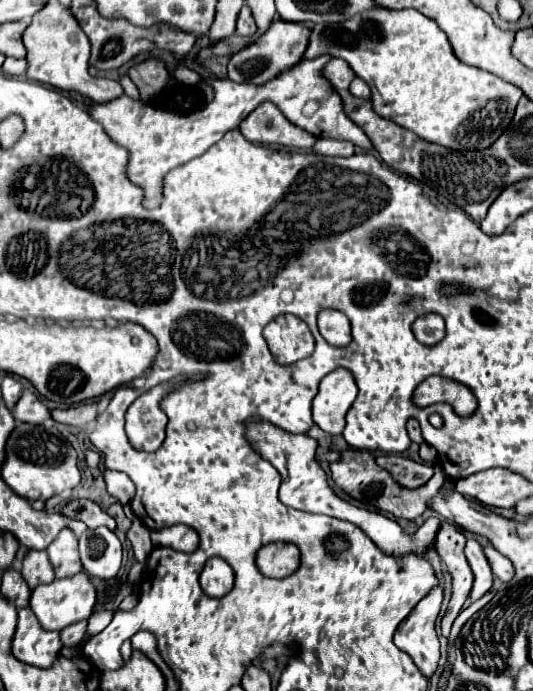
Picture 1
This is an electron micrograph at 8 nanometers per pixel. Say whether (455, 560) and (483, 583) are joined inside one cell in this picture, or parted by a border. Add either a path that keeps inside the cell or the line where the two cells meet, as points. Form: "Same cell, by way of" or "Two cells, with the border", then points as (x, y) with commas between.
Two cells, with the border (469, 536), (464, 550), (467, 561), (471, 566), (472, 574), (474, 576), (474, 583), (472, 586), (472, 591), (470, 592), (469, 601)

